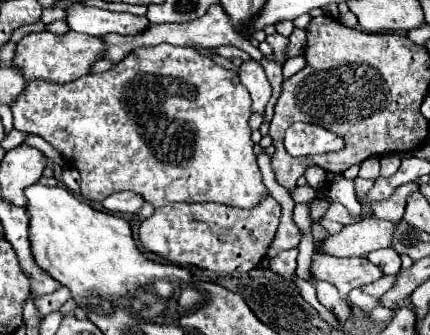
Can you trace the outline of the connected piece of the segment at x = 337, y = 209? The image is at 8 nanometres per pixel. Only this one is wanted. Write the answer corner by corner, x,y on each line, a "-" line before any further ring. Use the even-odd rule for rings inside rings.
332,203
332,205
328,207
328,211
324,213
324,219
328,219
328,221
338,221
338,223
342,223
342,225
354,223
352,217
350,217
350,213
346,211
346,207
340,205
340,203

